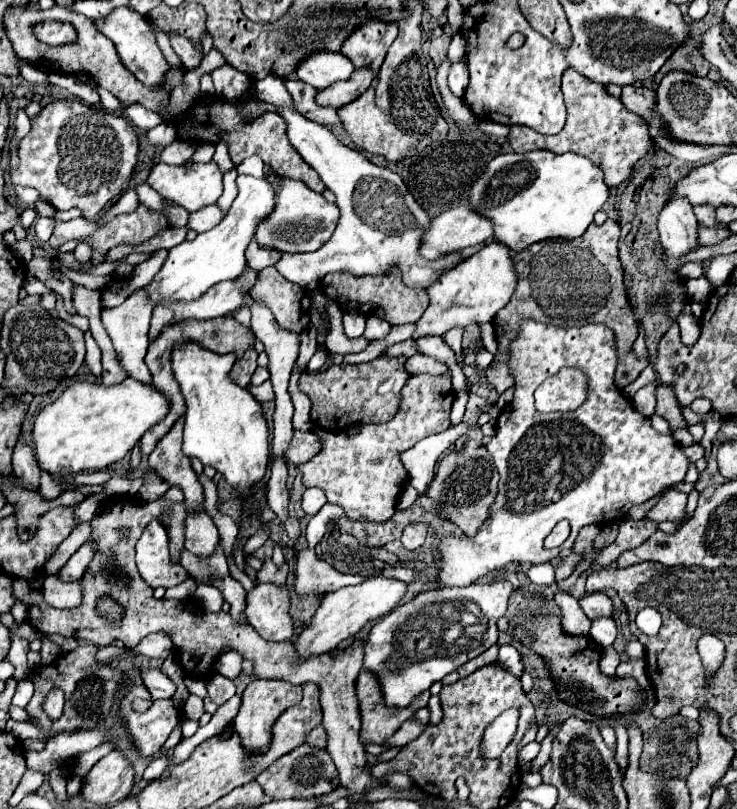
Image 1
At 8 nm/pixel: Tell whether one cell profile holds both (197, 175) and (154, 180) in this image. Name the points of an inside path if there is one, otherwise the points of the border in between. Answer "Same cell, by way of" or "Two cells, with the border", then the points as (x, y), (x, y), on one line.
Same cell, by way of (196, 176)

